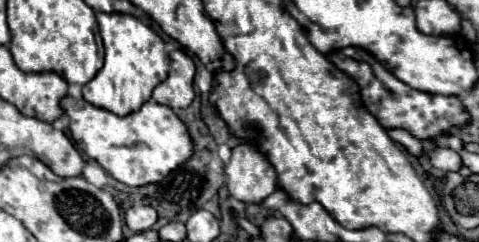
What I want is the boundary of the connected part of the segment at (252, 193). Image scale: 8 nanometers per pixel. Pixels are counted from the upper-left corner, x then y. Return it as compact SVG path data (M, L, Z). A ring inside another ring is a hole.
M240 144L232 150L230 164L226 166L226 186L232 198L246 202L246 204L262 204L270 194L276 192L276 172L272 170L270 162L256 150L246 144Z

